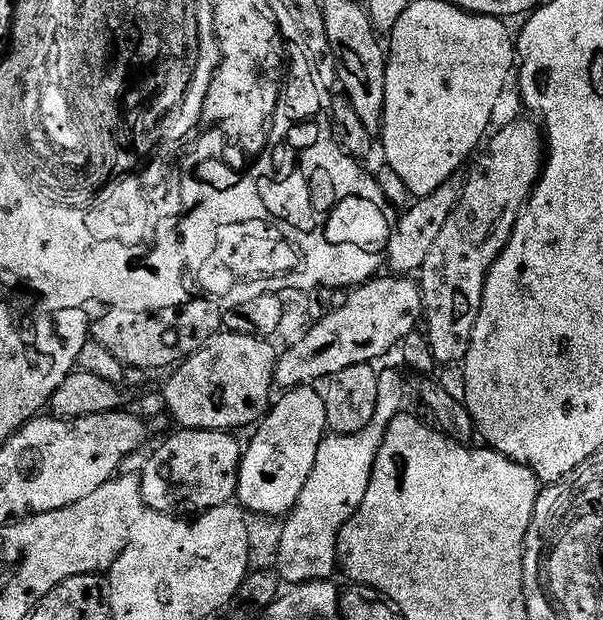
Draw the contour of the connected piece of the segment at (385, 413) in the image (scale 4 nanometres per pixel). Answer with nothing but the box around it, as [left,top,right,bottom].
[276,368,406,585]

